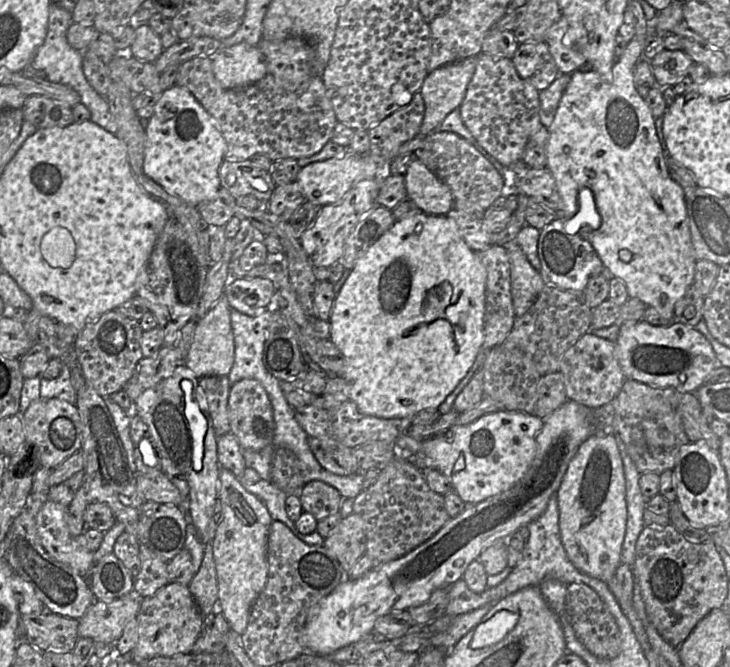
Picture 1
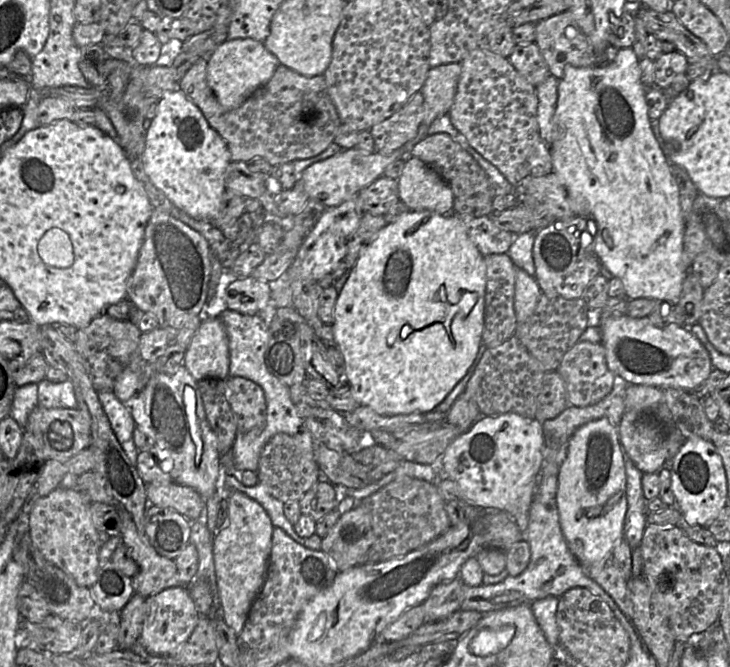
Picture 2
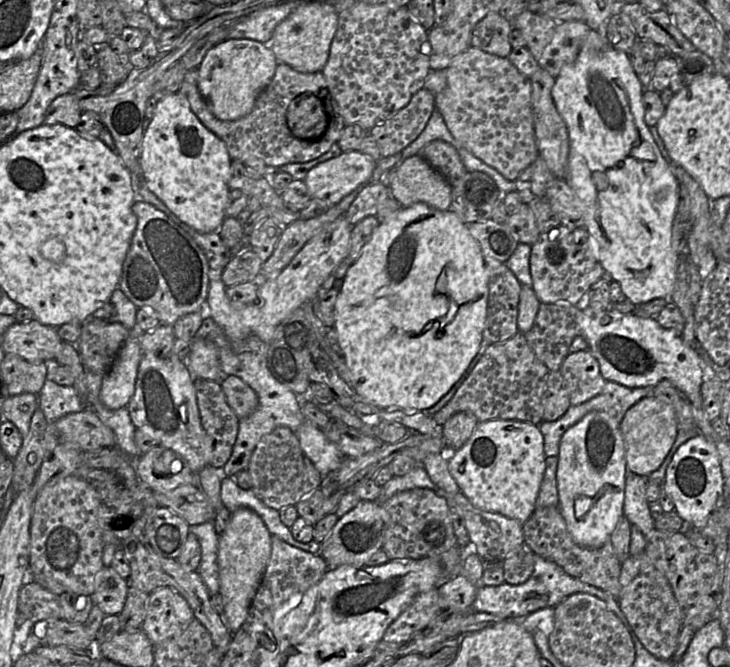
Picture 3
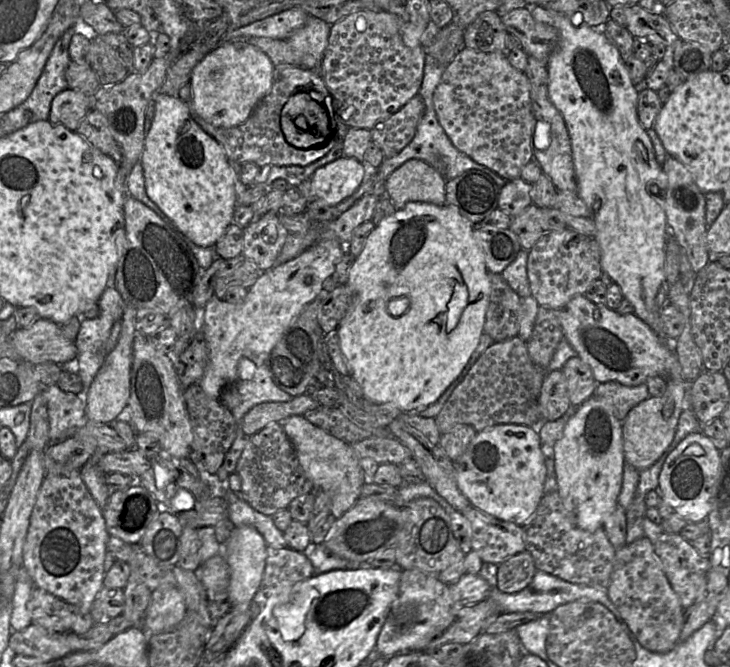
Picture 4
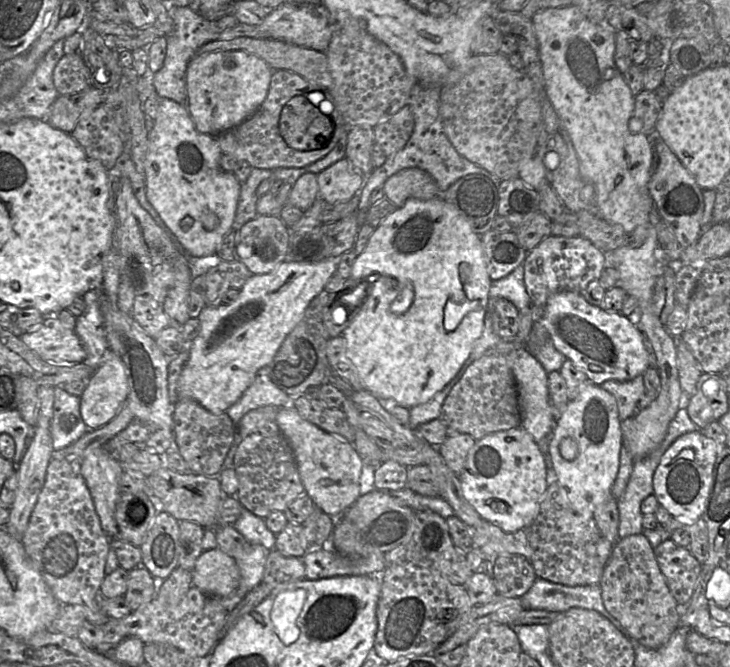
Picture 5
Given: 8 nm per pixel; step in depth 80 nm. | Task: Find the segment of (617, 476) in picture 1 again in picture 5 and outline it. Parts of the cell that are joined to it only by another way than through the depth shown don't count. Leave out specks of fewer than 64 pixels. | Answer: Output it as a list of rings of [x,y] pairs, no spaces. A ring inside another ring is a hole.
[[[590,381],[586,382],[578,397],[569,401],[565,410],[557,418],[549,439],[550,457],[557,476],[556,483],[565,490],[573,508],[582,515],[593,516],[596,507],[611,495],[611,489],[619,470],[622,442],[622,421],[618,417],[614,396],[599,385]],[[564,438],[571,438],[577,445],[577,455],[572,460],[567,460],[561,455],[560,443]]]

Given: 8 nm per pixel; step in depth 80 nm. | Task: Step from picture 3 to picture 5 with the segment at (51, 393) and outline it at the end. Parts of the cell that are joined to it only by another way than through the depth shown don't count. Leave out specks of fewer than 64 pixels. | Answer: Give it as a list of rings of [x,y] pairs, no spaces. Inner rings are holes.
[[[54,387],[54,411],[50,424],[53,449],[63,449],[81,438],[89,429],[81,416],[81,397]]]

